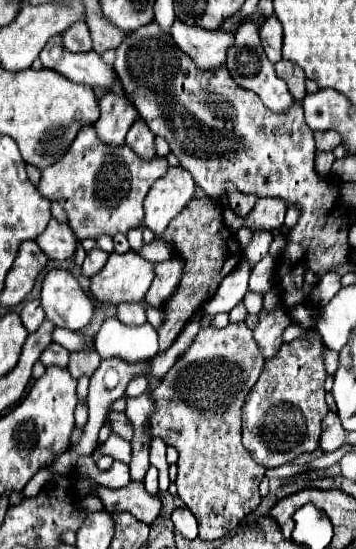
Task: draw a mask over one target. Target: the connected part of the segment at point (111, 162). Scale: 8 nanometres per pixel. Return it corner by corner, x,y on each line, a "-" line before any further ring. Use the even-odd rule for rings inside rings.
94,126
82,128
82,134
76,136
70,150
54,166
42,170
38,190
46,198
60,202
68,214
68,224
74,234
84,238
94,238
116,232
126,234
132,250
144,246
142,230
132,230
142,226
144,218
144,198
150,186
166,172
166,158
154,158
150,162
140,160
128,146
106,146
98,140
-
80,222
80,224
76,224

